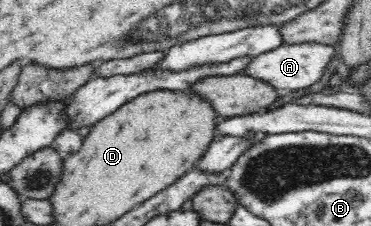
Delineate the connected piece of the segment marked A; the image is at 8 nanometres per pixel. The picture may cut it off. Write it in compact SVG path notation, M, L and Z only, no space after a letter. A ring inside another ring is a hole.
M318 43L282 45L252 58L252 61L242 71L238 71L238 74L246 74L246 76L253 77L256 80L262 80L275 90L290 89L296 91L304 89L316 83L324 69L329 68L336 61L334 49L334 46Z

